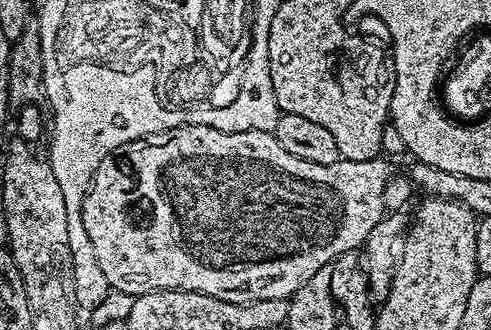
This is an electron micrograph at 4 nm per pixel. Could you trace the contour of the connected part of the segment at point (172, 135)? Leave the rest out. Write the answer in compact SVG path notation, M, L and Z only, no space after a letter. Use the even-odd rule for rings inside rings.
M192 123L185 127L173 127L167 131L161 131L160 133L152 133L151 135L145 135L140 137L136 141L128 141L127 143L121 143L117 149L115 149L111 155L106 155L102 161L100 161L98 167L93 168L92 175L94 180L90 183L90 188L84 191L82 195L82 220L84 221L84 229L88 229L88 237L92 240L93 247L96 248L96 257L100 261L100 269L104 269L104 277L108 277L111 288L115 292L127 291L130 297L137 297L143 293L157 293L159 291L205 291L207 295L218 295L221 292L222 283L226 287L230 287L234 283L234 279L230 274L233 273L234 267L238 267L242 262L254 263L254 283L258 286L258 295L263 299L273 299L275 297L292 297L296 292L303 287L307 281L312 277L316 277L316 273L320 269L324 269L324 265L328 265L336 257L341 255L348 255L357 252L359 248L365 244L366 240L371 237L374 231L379 230L380 224L378 223L382 219L382 215L387 214L385 205L384 193L385 187L389 185L389 181L392 178L392 171L390 167L385 163L385 158L379 157L376 159L369 159L368 161L352 161L351 159L339 158L338 162L333 163L325 167L324 165L316 165L312 161L304 161L300 157L296 157L292 153L288 153L288 149L284 149L284 145L280 145L278 138L269 131L228 131L222 127L211 127L205 123Z

